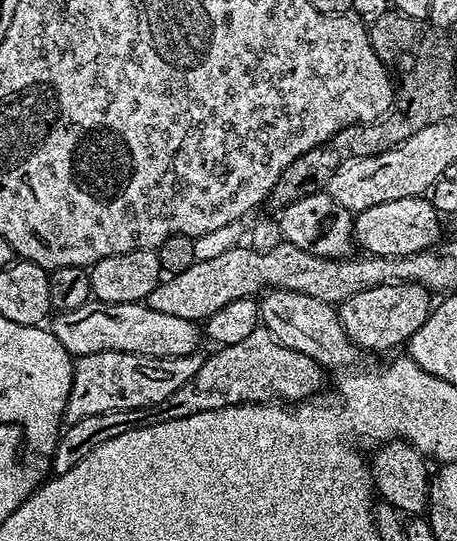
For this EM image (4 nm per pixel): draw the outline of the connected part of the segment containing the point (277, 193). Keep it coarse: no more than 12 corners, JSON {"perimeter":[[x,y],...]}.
{"perimeter":[[418,122],[345,126],[292,160],[270,191],[279,207],[325,191],[340,164],[394,150]]}

